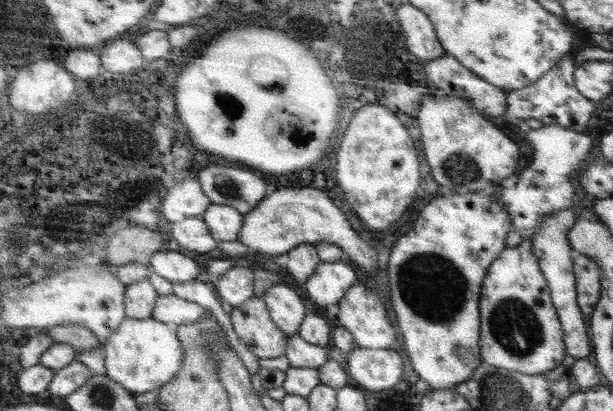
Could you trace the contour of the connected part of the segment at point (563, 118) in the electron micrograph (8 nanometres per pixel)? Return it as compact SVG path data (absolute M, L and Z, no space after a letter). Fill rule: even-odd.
M565 55L553 69L549 69L545 75L539 77L539 81L521 87L521 89L509 89L505 91L505 111L503 111L503 121L509 125L521 125L525 119L537 119L543 125L559 125L577 133L585 133L587 135L587 121L591 117L593 111L593 103L589 99L585 99L577 87L575 87L575 65L571 63L573 55Z

